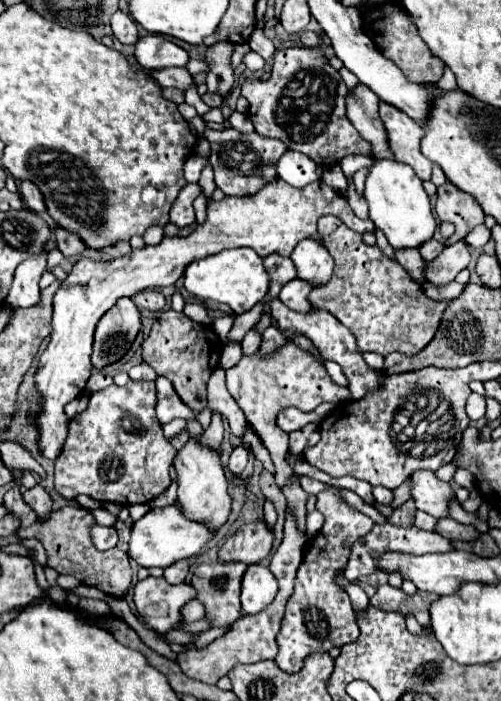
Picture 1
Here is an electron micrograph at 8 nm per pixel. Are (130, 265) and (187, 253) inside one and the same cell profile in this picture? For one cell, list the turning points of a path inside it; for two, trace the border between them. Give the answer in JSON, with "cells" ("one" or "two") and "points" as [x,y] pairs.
{"cells":"one","points":[[176,250]]}

